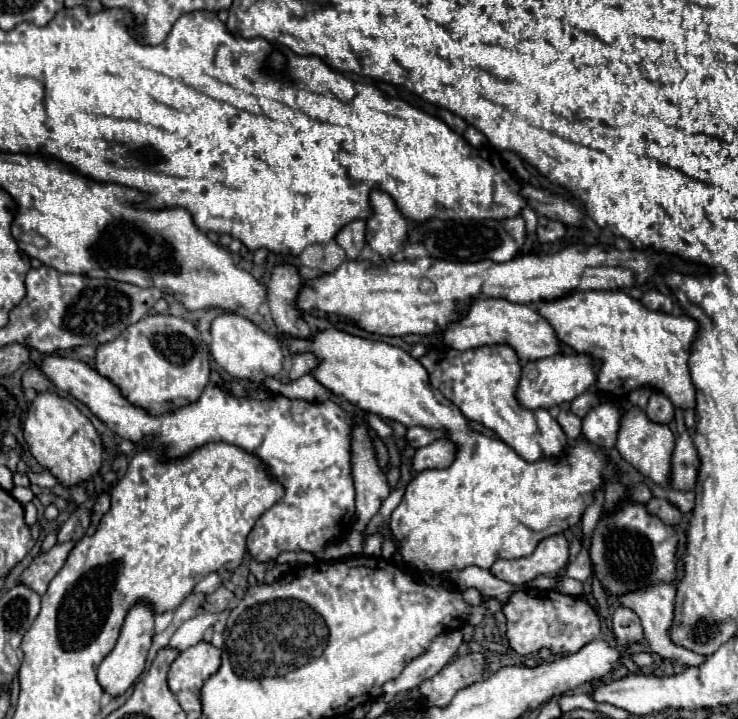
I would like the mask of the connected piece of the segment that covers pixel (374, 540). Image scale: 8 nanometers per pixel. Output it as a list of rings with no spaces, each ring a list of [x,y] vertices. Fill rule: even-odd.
[[[376,534],[376,536],[372,536],[372,538],[368,538],[365,545],[365,555],[379,557],[381,555],[382,546],[380,542],[382,542],[382,538],[380,538],[378,534]]]

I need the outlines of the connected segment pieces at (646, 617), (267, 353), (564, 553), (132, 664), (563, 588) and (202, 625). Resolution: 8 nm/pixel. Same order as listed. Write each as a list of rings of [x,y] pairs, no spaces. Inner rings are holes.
[[[652,584],[652,588],[642,588],[640,592],[626,592],[624,596],[618,596],[620,604],[624,604],[626,608],[630,608],[630,610],[634,610],[638,614],[638,618],[642,622],[642,628],[644,628],[644,634],[650,640],[652,652],[660,654],[666,660],[680,662],[684,666],[700,666],[700,664],[704,664],[706,656],[696,654],[696,652],[690,652],[686,648],[680,648],[680,646],[676,646],[668,638],[668,628],[670,628],[672,610],[674,610],[674,598],[676,598],[676,586],[674,584]]]
[[[222,314],[212,322],[210,328],[212,342],[210,352],[220,368],[228,372],[234,380],[248,380],[248,382],[262,382],[268,376],[278,376],[282,372],[284,364],[284,352],[280,346],[280,340],[266,334],[262,328],[258,328],[254,322],[250,322],[244,316],[238,314]]]
[[[562,534],[544,538],[536,550],[518,560],[496,560],[490,572],[514,586],[530,584],[538,576],[558,576],[568,564],[568,540]]]
[[[136,604],[130,608],[114,650],[98,666],[98,682],[100,682],[102,690],[108,692],[112,698],[122,696],[144,672],[146,656],[148,656],[148,648],[150,648],[152,626],[154,626],[154,610],[148,604]]]
[[[560,580],[558,582],[558,592],[564,592],[564,594],[570,594],[570,596],[582,596],[584,590],[582,590],[582,582],[576,582],[576,580]]]
[[[204,612],[204,614],[198,614],[190,620],[186,620],[178,630],[176,634],[170,638],[170,644],[172,648],[178,648],[178,650],[186,650],[198,642],[202,642],[202,636],[208,628],[214,626],[214,622],[218,620],[218,614],[220,612]]]

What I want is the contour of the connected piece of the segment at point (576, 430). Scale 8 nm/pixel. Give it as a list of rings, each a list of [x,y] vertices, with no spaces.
[[[560,412],[558,414],[558,424],[562,426],[562,430],[564,430],[564,434],[568,436],[568,440],[576,440],[576,438],[580,438],[580,426],[582,426],[582,420],[576,416],[576,414],[572,414],[572,412]]]

